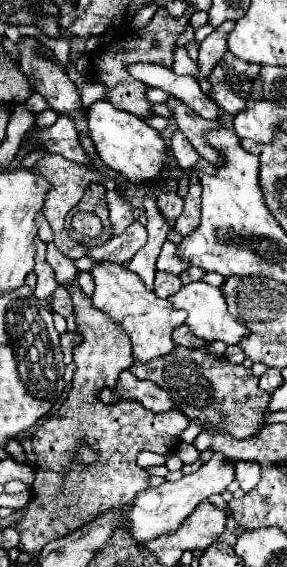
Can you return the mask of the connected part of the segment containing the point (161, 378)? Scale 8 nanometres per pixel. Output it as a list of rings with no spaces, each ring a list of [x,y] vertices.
[[[176,345],[172,355],[152,359],[150,363],[134,361],[130,365],[130,373],[162,387],[188,421],[200,421],[204,431],[222,431],[238,441],[258,431],[270,401],[270,395],[258,387],[258,377],[252,375],[250,369],[230,363],[226,357],[212,355],[208,347],[186,349]]]

